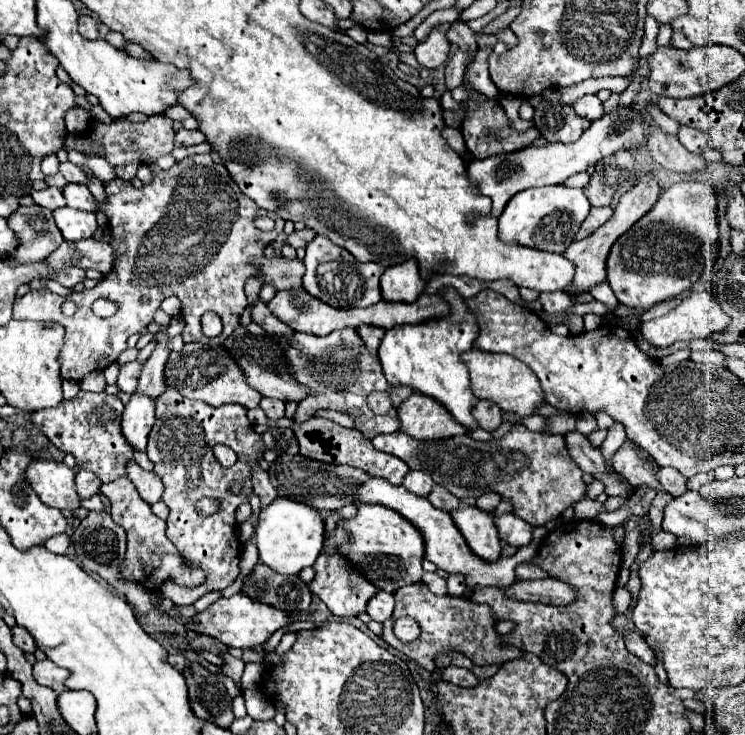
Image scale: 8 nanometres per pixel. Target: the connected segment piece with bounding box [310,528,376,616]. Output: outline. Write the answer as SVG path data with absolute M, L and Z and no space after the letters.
M336 528L332 532L332 538L328 546L322 550L318 560L314 562L316 578L310 582L310 590L330 608L334 616L356 616L366 610L366 602L374 596L376 586L372 586L364 576L360 576L356 570L346 566L344 558L338 554L338 544L346 540L346 532L342 528Z

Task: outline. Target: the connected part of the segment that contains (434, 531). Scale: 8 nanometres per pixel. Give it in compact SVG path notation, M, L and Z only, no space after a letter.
M284 454L284 456L278 456L270 464L268 474L270 474L270 482L278 490L278 496L298 500L298 502L308 504L312 508L336 510L336 508L342 508L342 506L356 502L356 500L370 502L370 504L382 504L386 508L392 508L394 512L404 516L408 522L412 522L418 528L418 532L422 534L424 544L426 544L426 560L434 562L440 570L444 570L448 574L456 574L456 572L464 574L466 582L472 588L478 588L478 586L510 588L512 584L520 582L514 574L514 568L518 564L532 560L539 550L540 544L532 542L528 546L520 548L514 556L500 558L500 560L488 564L468 548L464 536L460 534L460 530L456 528L456 524L448 512L434 508L426 498L418 498L416 494L410 494L404 486L390 486L390 482L386 482L384 478L370 478L370 474L366 474L358 468L352 468L352 466L324 464L318 460L302 458L300 454L298 456Z

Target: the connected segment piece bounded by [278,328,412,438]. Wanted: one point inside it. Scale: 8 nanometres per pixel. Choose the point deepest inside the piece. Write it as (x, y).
(341, 380)

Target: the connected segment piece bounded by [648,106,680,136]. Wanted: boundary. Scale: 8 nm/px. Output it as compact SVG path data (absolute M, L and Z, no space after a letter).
M648 106L648 114L656 120L656 124L658 124L666 134L670 134L670 136L676 136L676 134L678 134L680 124L678 124L678 122L674 122L672 118L668 118L662 110L658 110L656 106Z

